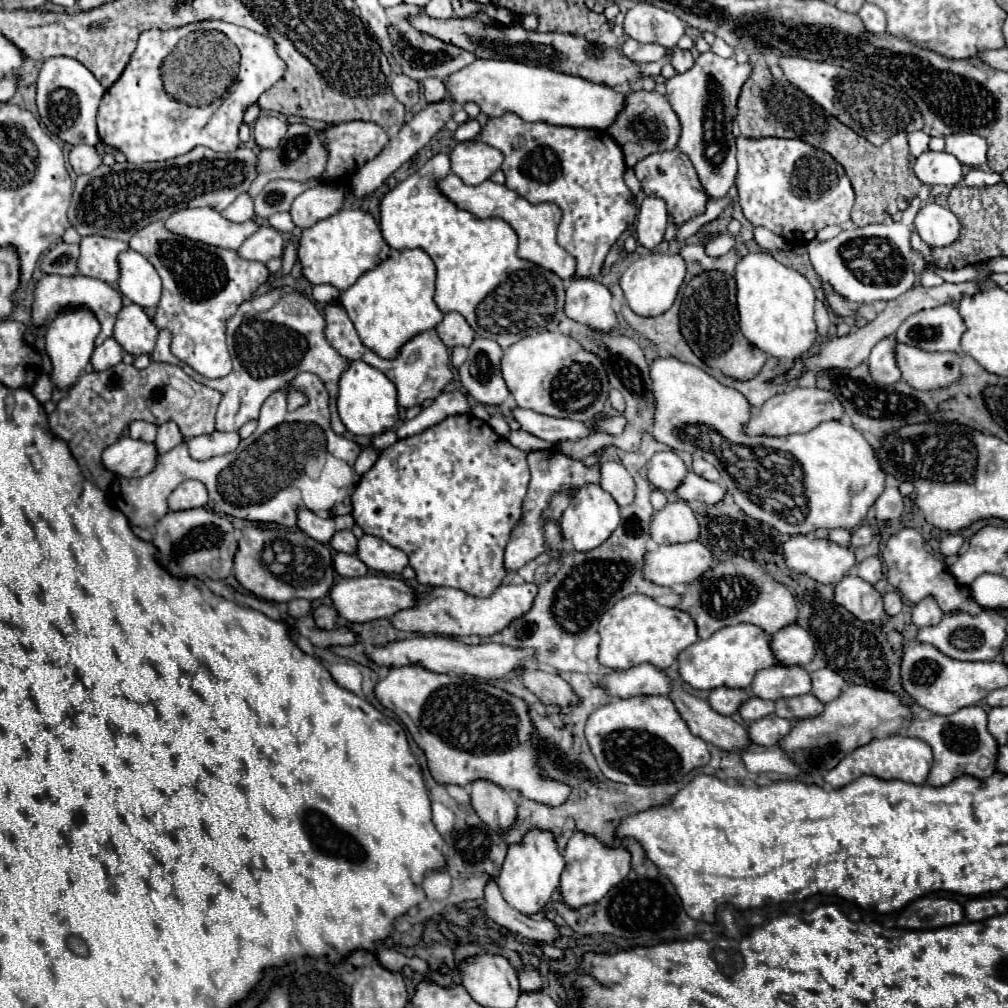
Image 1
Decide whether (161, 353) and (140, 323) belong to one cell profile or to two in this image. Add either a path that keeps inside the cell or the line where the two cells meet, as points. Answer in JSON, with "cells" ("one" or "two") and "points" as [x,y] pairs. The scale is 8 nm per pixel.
{"cells":"two","points":[[150,356],[152,350],[154,350],[154,346],[156,345],[156,338],[158,337],[159,331]]}

